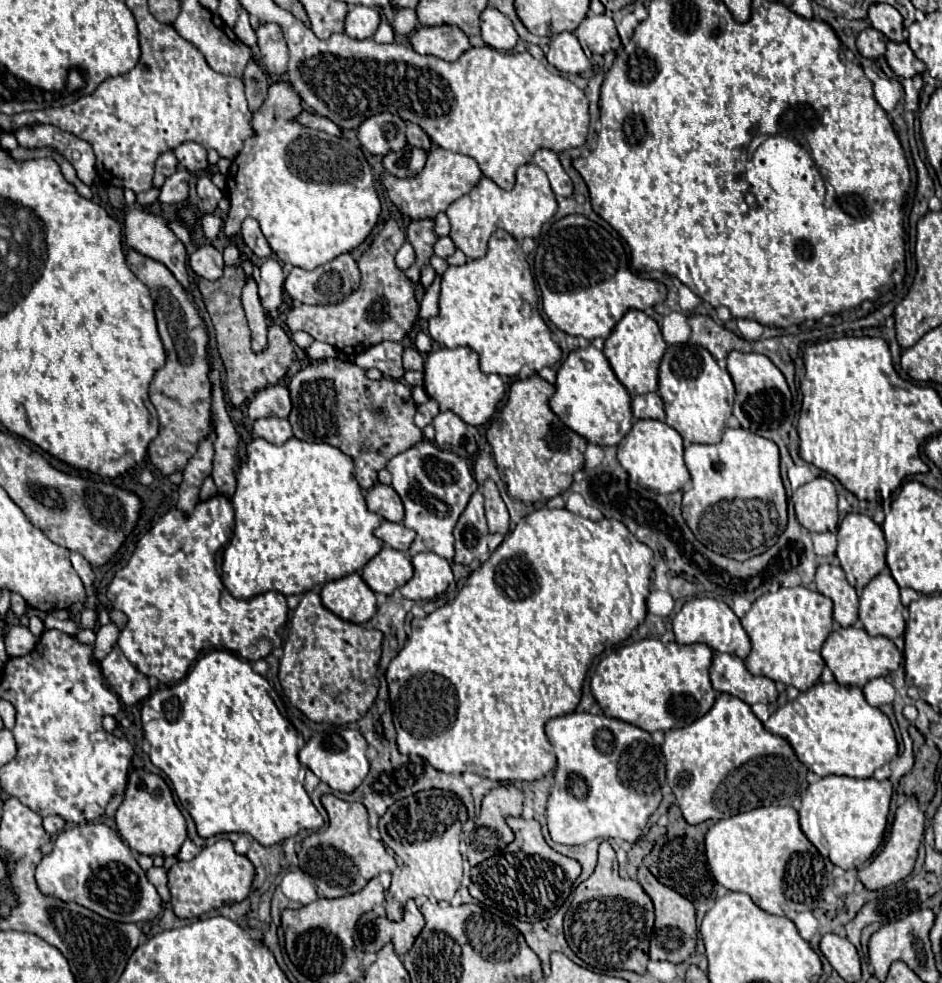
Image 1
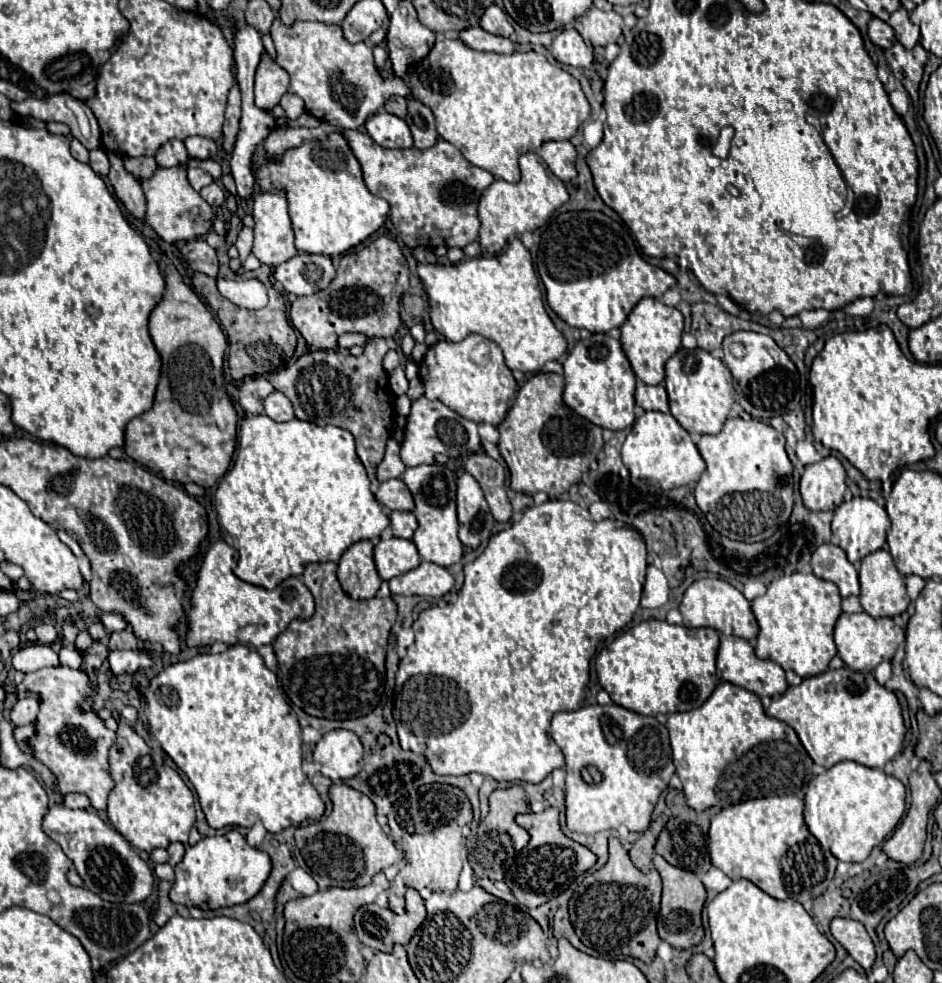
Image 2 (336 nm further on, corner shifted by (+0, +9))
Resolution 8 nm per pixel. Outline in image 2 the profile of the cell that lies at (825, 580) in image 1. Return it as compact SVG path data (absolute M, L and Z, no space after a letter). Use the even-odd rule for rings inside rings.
M822 544L812 554L812 570L822 580L830 580L840 588L840 596L858 596L860 584L858 584L858 572L848 562L846 552L840 546L834 544Z

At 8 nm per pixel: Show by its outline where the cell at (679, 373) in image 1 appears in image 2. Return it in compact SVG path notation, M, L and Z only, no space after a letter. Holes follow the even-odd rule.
M680 348L666 362L666 392L670 398L670 412L678 424L690 434L718 434L728 418L728 412L736 400L732 386L732 374L728 366L714 358L710 352L696 348Z

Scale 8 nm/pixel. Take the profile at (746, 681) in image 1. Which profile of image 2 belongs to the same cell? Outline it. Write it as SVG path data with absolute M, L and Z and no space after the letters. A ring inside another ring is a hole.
M720 636L716 668L718 668L716 674L720 680L726 680L726 682L732 682L744 690L750 690L750 692L758 694L760 698L762 696L770 696L770 698L780 696L788 688L786 678L784 678L784 670L772 660L760 660L754 654L754 648L750 646L750 642L744 638L738 638L738 636L728 636L728 638Z

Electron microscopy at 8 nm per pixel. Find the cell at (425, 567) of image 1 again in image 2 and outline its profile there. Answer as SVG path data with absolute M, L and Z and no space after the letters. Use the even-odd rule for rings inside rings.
M422 562L418 568L392 578L390 582L392 594L404 596L442 596L454 586L454 576L434 562Z

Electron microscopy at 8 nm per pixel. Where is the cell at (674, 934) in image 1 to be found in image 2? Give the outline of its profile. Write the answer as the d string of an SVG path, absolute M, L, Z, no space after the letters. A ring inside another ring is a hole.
M654 856L654 868L660 872L662 878L662 906L658 914L658 934L664 942L668 942L672 948L694 948L704 938L702 928L702 908L706 900L706 890L696 874L680 870L672 864L668 864L662 856Z

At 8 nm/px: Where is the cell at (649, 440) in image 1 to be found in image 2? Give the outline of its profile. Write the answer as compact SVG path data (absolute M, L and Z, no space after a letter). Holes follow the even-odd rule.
M644 412L644 416L636 418L622 444L622 462L630 470L632 478L656 480L664 490L696 482L706 468L690 434L674 420L672 414L664 412Z

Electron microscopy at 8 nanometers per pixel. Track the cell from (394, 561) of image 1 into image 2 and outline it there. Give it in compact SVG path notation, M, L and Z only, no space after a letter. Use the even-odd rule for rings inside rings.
M386 536L374 546L374 564L382 580L390 580L398 574L414 570L420 564L414 542Z

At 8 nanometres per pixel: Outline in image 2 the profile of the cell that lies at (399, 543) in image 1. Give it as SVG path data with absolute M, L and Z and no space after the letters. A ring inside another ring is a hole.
M392 512L390 514L390 530L396 538L412 538L418 522L412 512Z

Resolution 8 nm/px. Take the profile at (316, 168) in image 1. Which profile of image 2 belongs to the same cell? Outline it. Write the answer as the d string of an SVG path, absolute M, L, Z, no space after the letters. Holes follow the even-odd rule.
M330 132L322 140L304 140L300 146L288 148L280 160L268 158L252 172L264 192L284 192L296 238L294 244L308 254L344 254L376 232L390 210L386 200L368 192L360 162L342 132Z

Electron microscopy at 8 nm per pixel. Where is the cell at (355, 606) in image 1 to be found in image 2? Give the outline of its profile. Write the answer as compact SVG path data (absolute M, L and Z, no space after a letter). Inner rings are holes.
M362 540L350 546L338 562L338 580L342 590L354 600L368 600L376 596L380 588L380 576L372 560L372 542ZM350 576L356 576L350 584Z

